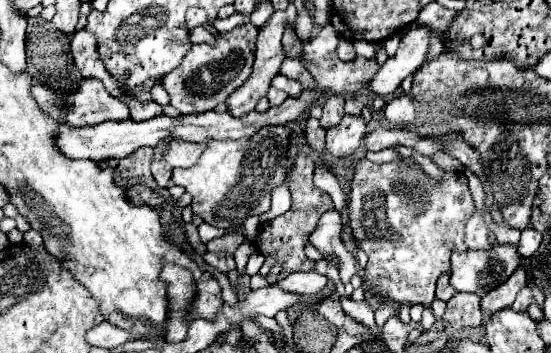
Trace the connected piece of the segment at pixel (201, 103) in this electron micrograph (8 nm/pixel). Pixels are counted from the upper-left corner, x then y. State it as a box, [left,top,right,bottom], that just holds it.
[162,22,258,112]

